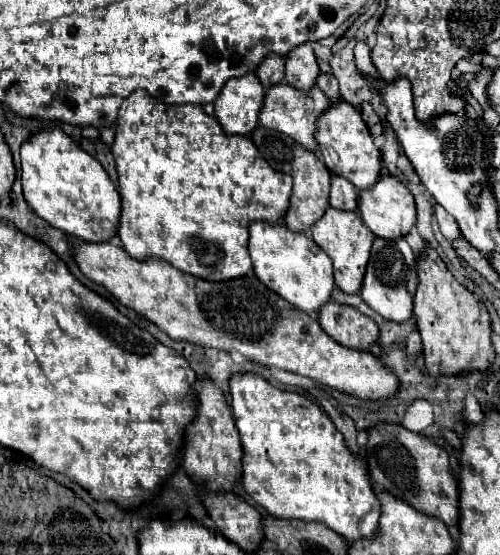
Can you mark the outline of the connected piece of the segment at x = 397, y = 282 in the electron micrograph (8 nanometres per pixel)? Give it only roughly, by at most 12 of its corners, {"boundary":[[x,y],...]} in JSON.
{"boundary":[[375,238],[361,298],[391,322],[413,316],[413,250]]}

